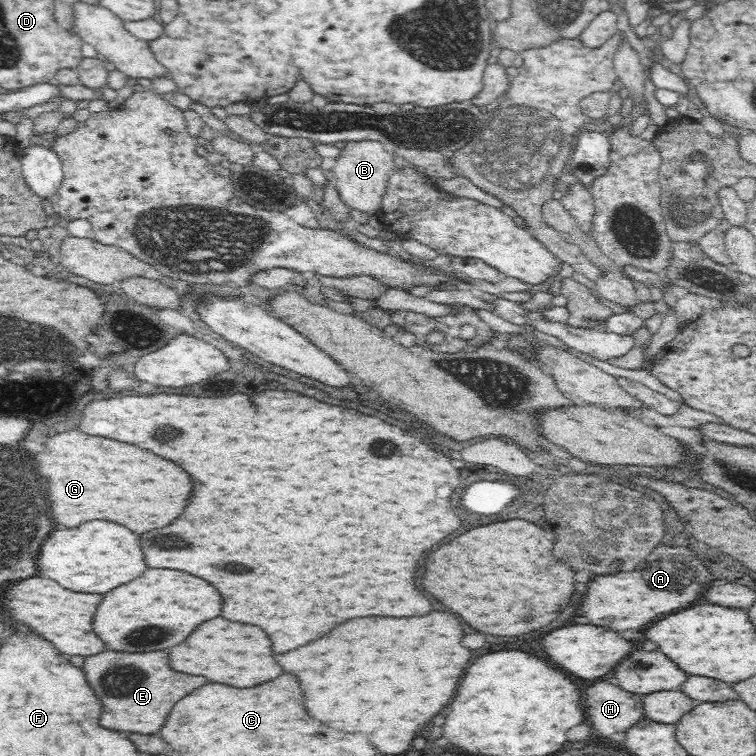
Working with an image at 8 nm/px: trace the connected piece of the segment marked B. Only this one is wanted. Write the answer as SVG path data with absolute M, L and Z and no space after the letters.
M374 140L350 141L341 149L333 166L334 183L340 200L351 208L371 217L380 215L381 202L388 184L388 178L396 169L393 163L394 153L387 152L382 143Z

